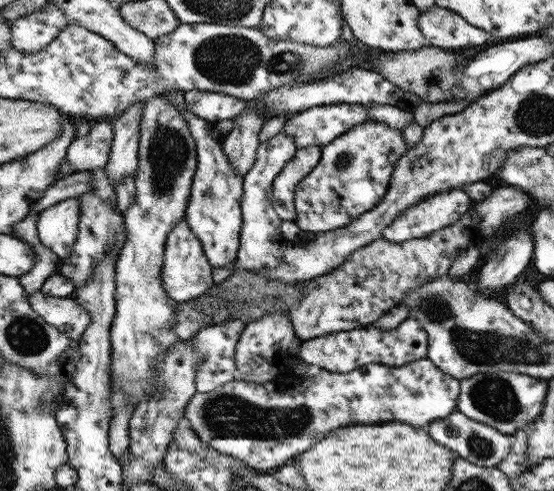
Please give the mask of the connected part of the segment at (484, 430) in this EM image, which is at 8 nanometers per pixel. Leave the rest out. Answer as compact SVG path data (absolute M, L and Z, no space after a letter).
M458 411L452 412L442 419L431 421L430 425L428 425L428 435L434 441L438 441L440 445L448 447L448 449L463 457L466 461L480 467L497 467L509 454L513 441L512 436L504 435L494 427L480 423L478 420L470 419Z

